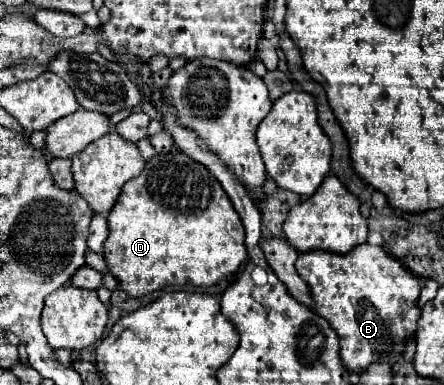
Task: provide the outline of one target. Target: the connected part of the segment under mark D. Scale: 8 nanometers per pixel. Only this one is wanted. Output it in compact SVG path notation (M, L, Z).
M181 152L155 154L145 164L145 170L123 186L123 192L119 194L107 220L111 234L105 240L105 262L109 272L119 280L119 288L133 298L165 286L213 286L225 276L235 274L247 258L243 224L223 186L203 164L183 156Z

